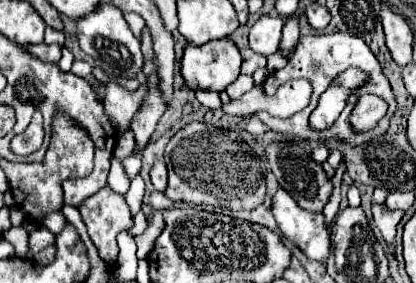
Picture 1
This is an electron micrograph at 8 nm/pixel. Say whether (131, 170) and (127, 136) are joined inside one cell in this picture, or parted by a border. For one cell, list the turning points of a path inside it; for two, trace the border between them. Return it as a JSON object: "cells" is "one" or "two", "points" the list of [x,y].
{"cells":"two","points":[[123,162],[124,159],[131,157],[136,149]]}

